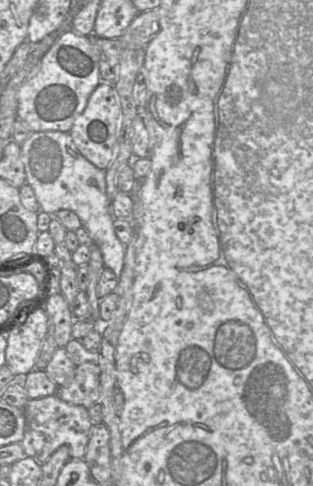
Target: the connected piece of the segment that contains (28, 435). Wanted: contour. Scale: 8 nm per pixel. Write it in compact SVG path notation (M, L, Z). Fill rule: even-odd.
M58 395L29 399L24 407L25 433L21 441L26 456L44 464L63 445L70 448L71 458L84 458L94 423L88 409L62 400Z

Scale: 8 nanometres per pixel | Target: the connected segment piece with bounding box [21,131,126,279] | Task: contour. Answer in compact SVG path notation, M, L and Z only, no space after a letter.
M32 132L21 144L21 159L25 167L26 183L32 187L40 210L50 215L63 209L73 211L79 217L82 227L87 229L93 243L100 249L105 267L110 268L119 279L125 264L126 246L115 233L112 201L106 190L106 170L96 167L80 153L69 132Z

